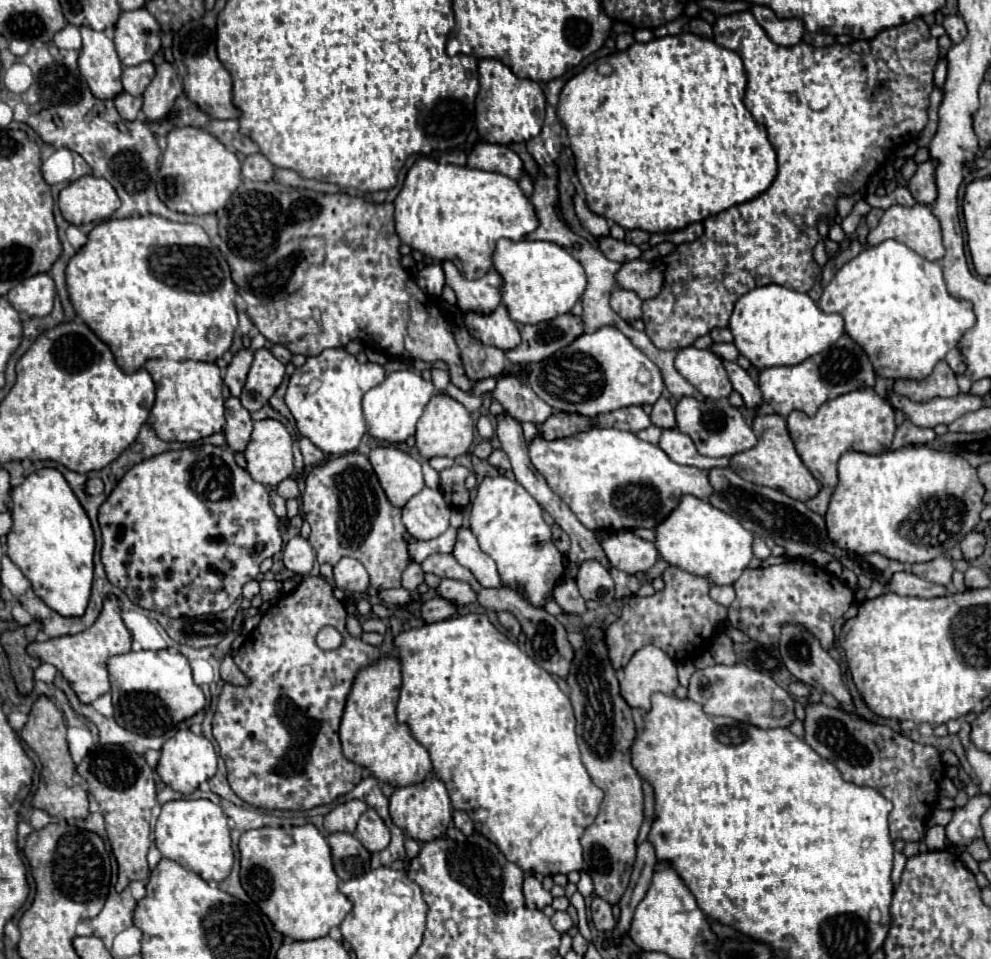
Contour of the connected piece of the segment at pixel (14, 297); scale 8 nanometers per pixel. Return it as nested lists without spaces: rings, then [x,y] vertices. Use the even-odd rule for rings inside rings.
[[[37,274],[7,292],[7,300],[17,312],[29,316],[47,316],[55,302],[55,282],[49,274]]]

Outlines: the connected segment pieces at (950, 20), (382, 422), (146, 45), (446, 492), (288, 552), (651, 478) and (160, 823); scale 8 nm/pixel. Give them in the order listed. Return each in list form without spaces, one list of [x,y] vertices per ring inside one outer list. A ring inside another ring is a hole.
[[[947,16],[947,18],[943,20],[943,28],[945,28],[945,32],[947,32],[947,36],[951,38],[953,44],[961,42],[961,40],[965,38],[965,34],[967,34],[965,20],[963,20],[961,16]]]
[[[411,370],[391,372],[385,382],[371,388],[363,396],[363,416],[367,422],[367,434],[379,442],[399,444],[415,434],[415,424],[423,414],[429,398],[433,396],[433,384]]]
[[[147,8],[121,12],[115,24],[113,42],[119,60],[125,66],[137,66],[153,60],[155,52],[161,48],[159,22],[147,12]]]
[[[453,466],[441,472],[441,492],[449,506],[465,508],[469,504],[469,492],[465,488],[465,478],[469,470],[463,466]]]
[[[295,536],[285,544],[283,562],[291,572],[297,572],[299,576],[309,574],[309,570],[313,568],[313,560],[315,560],[315,552],[305,538]]]
[[[591,428],[587,432],[577,432],[557,440],[545,440],[541,434],[537,434],[531,442],[527,442],[527,450],[531,464],[545,478],[547,486],[589,530],[609,526],[615,530],[635,530],[639,526],[655,528],[671,514],[683,494],[693,494],[699,498],[711,496],[711,484],[705,470],[675,464],[659,446],[639,440],[633,432],[623,432],[617,428]]]
[[[171,800],[163,804],[153,834],[155,846],[165,858],[193,870],[203,880],[221,882],[229,876],[233,866],[233,850],[227,816],[223,814],[221,806],[213,804],[211,800]]]

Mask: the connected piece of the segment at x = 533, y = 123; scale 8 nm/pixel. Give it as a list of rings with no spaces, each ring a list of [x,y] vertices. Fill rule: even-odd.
[[[479,60],[479,94],[477,94],[477,132],[491,144],[525,142],[541,132],[545,116],[545,94],[529,78],[517,78],[499,60]]]

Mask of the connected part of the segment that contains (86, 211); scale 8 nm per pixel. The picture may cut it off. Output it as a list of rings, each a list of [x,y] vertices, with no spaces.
[[[81,176],[59,192],[59,210],[69,224],[103,222],[119,208],[119,196],[111,184],[97,176]]]

